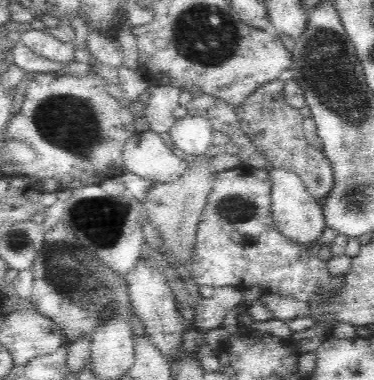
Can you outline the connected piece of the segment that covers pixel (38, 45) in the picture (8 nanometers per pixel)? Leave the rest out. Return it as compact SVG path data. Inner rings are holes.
M29 26L21 30L21 44L31 48L35 54L45 56L53 62L71 62L75 60L73 52L77 50L79 42L59 42L43 26Z

